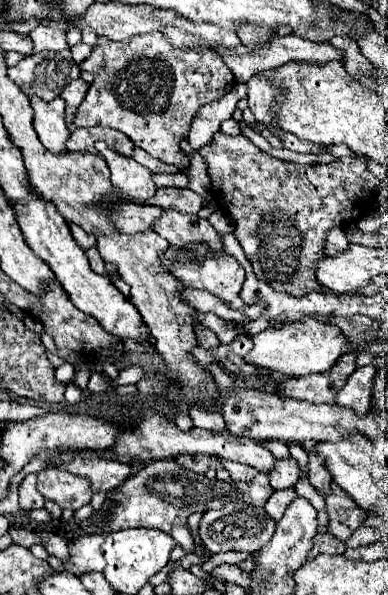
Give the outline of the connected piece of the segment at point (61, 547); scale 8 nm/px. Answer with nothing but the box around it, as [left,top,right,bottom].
[39,531,71,561]

